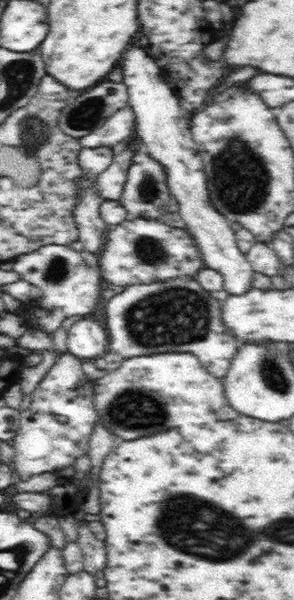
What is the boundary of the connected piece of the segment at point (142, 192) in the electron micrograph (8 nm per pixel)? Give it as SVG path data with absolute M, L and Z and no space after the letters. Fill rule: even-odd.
M134 152L119 200L133 216L159 218L167 213L172 194L163 168L146 152Z

